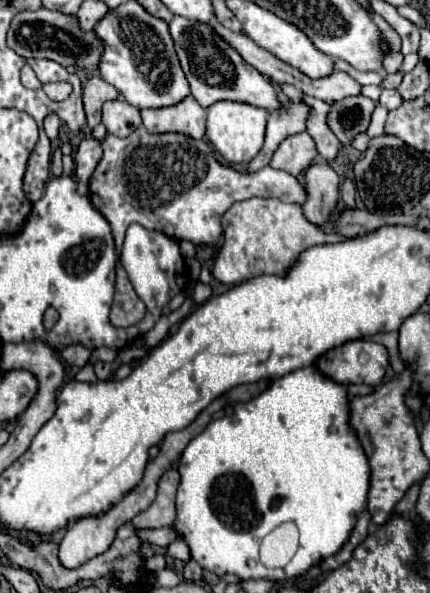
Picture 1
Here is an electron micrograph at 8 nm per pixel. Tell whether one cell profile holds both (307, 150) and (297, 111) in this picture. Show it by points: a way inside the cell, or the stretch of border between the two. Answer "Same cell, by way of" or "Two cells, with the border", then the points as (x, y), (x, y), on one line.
Two cells, with the border (270, 165), (275, 150), (277, 150), (279, 144), (285, 138), (307, 131)

